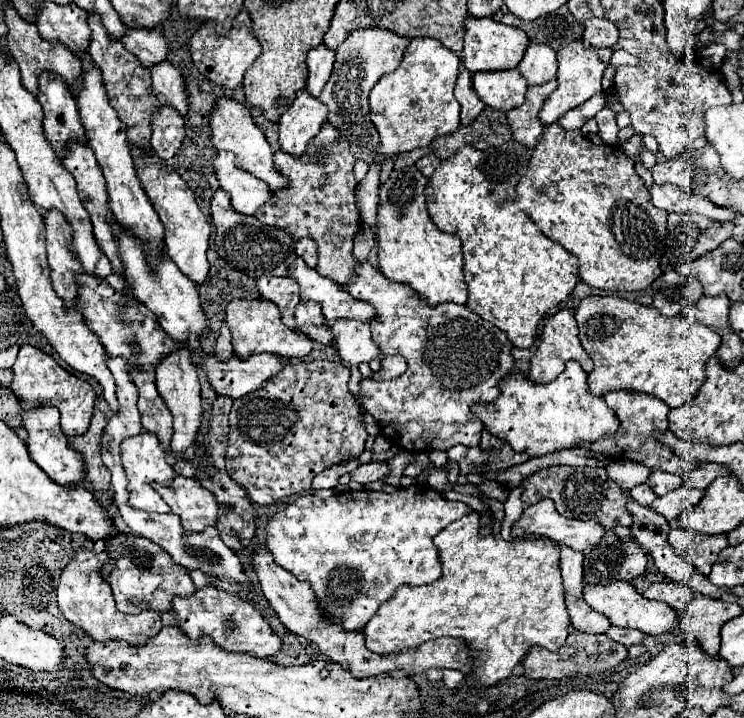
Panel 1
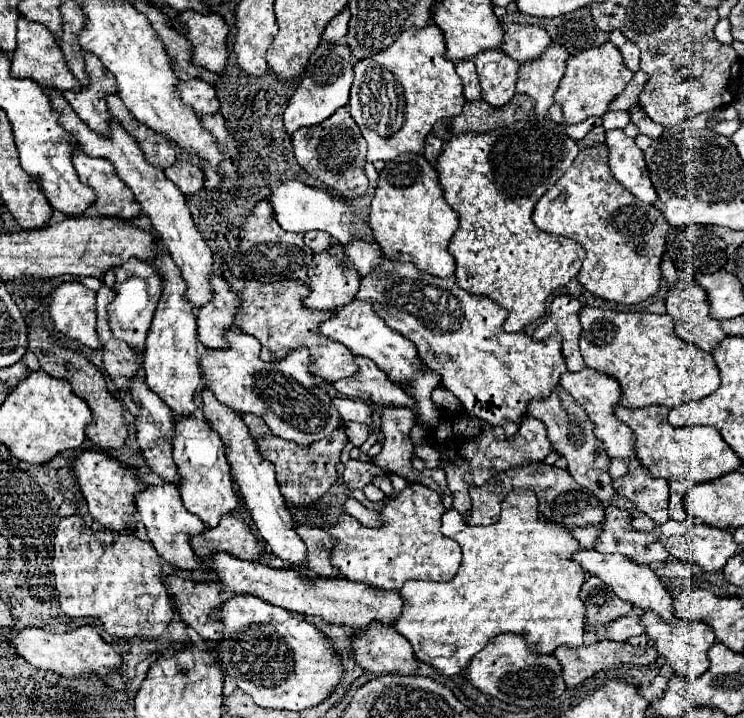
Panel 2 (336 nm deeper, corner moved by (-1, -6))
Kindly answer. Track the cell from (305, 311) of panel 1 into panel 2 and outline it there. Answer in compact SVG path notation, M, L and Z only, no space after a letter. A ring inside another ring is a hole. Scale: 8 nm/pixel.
M339 243L313 255L309 287L311 293L305 299L305 307L309 309L339 309L353 301L359 291L359 273Z

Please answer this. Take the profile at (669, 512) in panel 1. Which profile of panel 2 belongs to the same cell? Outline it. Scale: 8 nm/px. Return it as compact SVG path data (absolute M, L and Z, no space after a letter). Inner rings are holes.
M607 505L605 507L605 519L601 523L601 533L595 539L595 551L599 553L619 553L623 557L627 557L629 561L637 563L637 565L653 565L653 563L663 563L667 561L667 551L665 551L665 541L671 535L683 535L689 529L689 525L679 523L679 521L667 521L663 525L657 525L651 533L641 533L635 531L631 527L631 517L627 517L627 513L615 513L615 505ZM617 515L617 517L615 517Z

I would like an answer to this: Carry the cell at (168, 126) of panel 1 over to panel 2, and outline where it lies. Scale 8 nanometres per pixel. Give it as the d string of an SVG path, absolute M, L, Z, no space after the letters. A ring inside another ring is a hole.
M177 161L175 167L165 171L167 179L171 179L183 195L193 195L203 187L203 171L193 167L189 161Z

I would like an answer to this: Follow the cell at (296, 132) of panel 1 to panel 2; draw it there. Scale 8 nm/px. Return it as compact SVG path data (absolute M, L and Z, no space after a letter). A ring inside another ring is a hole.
M321 41L319 47L309 57L301 83L299 83L295 95L289 99L289 105L283 113L287 133L297 131L299 127L319 125L321 121L331 117L337 109L345 107L349 101L351 85L353 85L353 63L351 63L349 45L341 43L341 41L337 41L337 43Z

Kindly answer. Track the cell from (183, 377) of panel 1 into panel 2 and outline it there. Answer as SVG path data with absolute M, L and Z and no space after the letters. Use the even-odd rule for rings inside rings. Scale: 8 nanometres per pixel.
M183 417L175 421L173 459L181 475L179 489L181 489L183 505L193 515L197 515L207 527L215 527L223 515L229 515L239 507L239 499L233 491L229 463L225 459L223 441L215 431L209 431L209 425L203 419Z

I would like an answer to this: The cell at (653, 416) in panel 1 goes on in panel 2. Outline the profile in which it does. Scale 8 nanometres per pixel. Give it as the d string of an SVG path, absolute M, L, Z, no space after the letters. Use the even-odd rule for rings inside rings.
M585 367L583 371L571 373L565 371L561 375L561 385L575 397L575 401L587 411L589 419L593 419L595 423L595 435L601 443L605 443L605 451L609 457L619 457L619 459L627 459L627 461L635 461L635 451L633 451L633 431L625 427L625 423L621 423L615 417L615 405L619 401L621 389L619 383L613 377L607 375L599 375L599 371Z

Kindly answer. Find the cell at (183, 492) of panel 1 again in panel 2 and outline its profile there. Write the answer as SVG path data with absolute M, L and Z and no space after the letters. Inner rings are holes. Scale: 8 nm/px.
M227 515L215 529L207 529L205 533L191 539L193 551L199 561L207 561L213 553L229 553L247 561L261 561L263 547L251 527L237 519L235 515Z

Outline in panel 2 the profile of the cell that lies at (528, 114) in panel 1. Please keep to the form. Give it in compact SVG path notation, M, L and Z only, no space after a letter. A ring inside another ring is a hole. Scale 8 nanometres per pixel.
M551 43L543 55L519 67L517 91L535 99L535 113L539 117L547 117L547 109L553 105L553 93L559 85L559 77L563 77L567 57L565 47Z

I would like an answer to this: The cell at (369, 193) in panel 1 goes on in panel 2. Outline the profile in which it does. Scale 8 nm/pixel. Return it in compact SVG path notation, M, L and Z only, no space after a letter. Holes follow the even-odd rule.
M411 27L393 45L355 63L349 113L359 125L369 151L367 161L391 161L401 153L421 153L431 127L443 117L457 117L465 103L455 63L445 57L439 27Z

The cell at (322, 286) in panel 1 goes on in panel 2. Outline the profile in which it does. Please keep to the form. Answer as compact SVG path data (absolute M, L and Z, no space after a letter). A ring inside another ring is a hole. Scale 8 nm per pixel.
M351 301L349 305L341 307L335 317L331 317L329 321L325 321L321 325L321 333L329 339L335 339L337 343L345 345L353 355L361 355L371 359L377 367L381 367L385 371L385 375L393 381L393 383L401 383L407 387L407 391L416 399L419 411L419 417L426 427L436 427L440 420L440 413L434 408L431 401L431 391L441 383L441 375L429 367L425 367L423 363L419 363L419 355L415 345L409 339L403 339L401 335L395 335L395 331L391 331L383 319L379 319L379 315L375 315L373 307L369 303L363 301Z

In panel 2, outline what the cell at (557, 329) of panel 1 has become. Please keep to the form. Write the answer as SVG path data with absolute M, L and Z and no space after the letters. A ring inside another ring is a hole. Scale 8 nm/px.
M557 295L551 301L545 323L541 323L533 333L533 337L539 341L555 333L563 337L561 349L569 371L585 369L585 361L579 353L579 333L581 333L579 311L581 311L581 303L577 299L573 299L571 295Z

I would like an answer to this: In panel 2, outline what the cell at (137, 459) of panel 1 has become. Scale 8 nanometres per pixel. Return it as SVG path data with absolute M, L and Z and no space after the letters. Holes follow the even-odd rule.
M167 483L163 487L149 485L143 493L137 495L137 511L141 515L141 521L147 529L147 535L151 539L153 547L157 549L161 559L171 563L179 571L199 571L201 569L199 561L195 559L189 539L195 535L201 535L205 531L205 523L185 509L185 505L181 503L179 489L173 483Z

